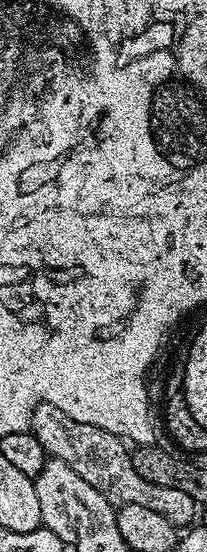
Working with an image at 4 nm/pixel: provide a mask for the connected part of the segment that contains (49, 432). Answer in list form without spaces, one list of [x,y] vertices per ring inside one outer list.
[[[50,404],[38,406],[33,412],[29,427],[52,459],[67,462],[67,466],[71,466],[71,470],[75,470],[75,474],[79,474],[83,482],[99,490],[99,494],[106,496],[113,505],[147,506],[151,510],[162,512],[174,526],[188,522],[190,493],[188,496],[180,486],[164,488],[139,478],[130,449],[126,441],[118,436],[112,436],[107,430],[99,430],[99,426],[91,426],[87,422],[75,422],[75,418],[63,414],[59,406]]]

